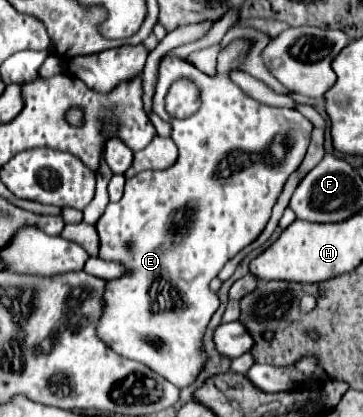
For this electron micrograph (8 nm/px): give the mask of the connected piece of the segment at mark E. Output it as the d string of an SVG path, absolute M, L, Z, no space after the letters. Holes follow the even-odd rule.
M235 39L231 41L221 53L219 53L219 61L217 61L217 73L215 75L205 75L203 71L195 69L195 65L191 65L189 61L181 59L181 57L175 57L175 55L167 55L163 61L161 61L161 67L159 67L159 81L157 81L157 91L155 91L155 97L153 97L153 111L159 113L161 119L165 121L171 121L173 125L173 133L171 133L171 139L175 141L175 145L179 147L179 159L173 167L169 169L163 169L163 171L143 171L139 175L135 175L133 179L127 179L125 183L125 193L123 197L117 201L117 203L109 203L105 213L99 217L99 221L95 223L95 229L99 233L99 241L101 241L101 247L99 247L99 257L105 259L105 261L121 261L127 269L129 269L129 275L125 277L119 277L119 279L113 279L113 281L107 281L107 289L105 289L105 295L103 295L103 317L101 317L101 323L97 327L101 339L113 347L113 351L117 351L119 355L127 357L127 359L133 359L133 361L139 361L139 363L145 363L149 365L153 371L157 371L159 375L163 375L167 381L171 381L173 385L177 385L179 389L181 387L189 387L197 377L199 373L205 369L209 357L207 353L203 351L203 335L205 335L205 329L213 317L213 313L219 309L219 297L215 291L209 289L209 281L213 277L217 277L217 273L221 271L221 267L233 257L237 255L243 247L247 247L249 243L253 243L259 233L265 229L267 221L269 221L269 215L271 215L271 209L273 209L273 203L277 201L279 193L281 193L281 187L285 185L285 179L299 167L301 159L305 157L305 151L309 147L309 139L311 139L311 131L313 131L313 123L309 119L305 119L299 111L293 111L293 109L281 109L281 107L269 107L269 105L263 105L263 103L257 103L253 97L245 95L229 77L229 73L233 69L241 69L243 65L243 59L249 51L249 41L245 39ZM179 77L185 77L185 79L191 79L197 83L199 91L201 91L201 109L187 117L187 119L171 119L165 111L165 95L167 95L167 89L171 87L173 81L177 81Z

